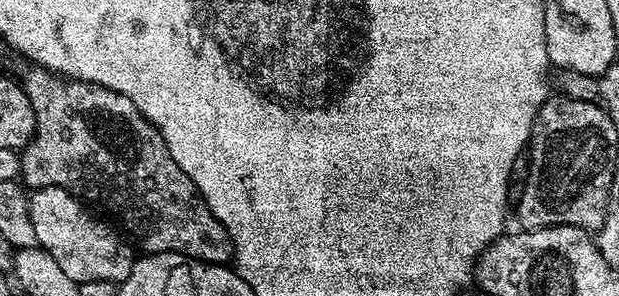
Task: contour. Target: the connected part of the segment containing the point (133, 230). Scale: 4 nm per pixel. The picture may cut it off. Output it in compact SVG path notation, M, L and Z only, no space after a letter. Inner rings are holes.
M31 68L31 71L24 78L21 78L21 85L23 91L29 96L29 104L33 104L33 112L35 113L35 136L23 147L19 154L19 178L21 182L24 182L22 185L28 191L40 190L46 186L56 186L57 188L65 188L73 197L82 200L84 203L103 202L104 208L112 214L110 217L134 239L137 246L137 241L139 241L140 247L138 246L138 249L143 254L177 252L202 262L227 264L232 261L233 251L231 249L231 240L227 236L227 230L213 216L213 212L209 212L205 200L199 195L199 191L195 189L193 180L189 180L189 176L185 176L185 172L181 172L181 168L173 160L165 140L159 134L159 129L140 112L137 104L133 104L133 100L129 100L129 96L121 96L121 92L115 92L96 82L83 82L80 78L65 78L42 68Z

